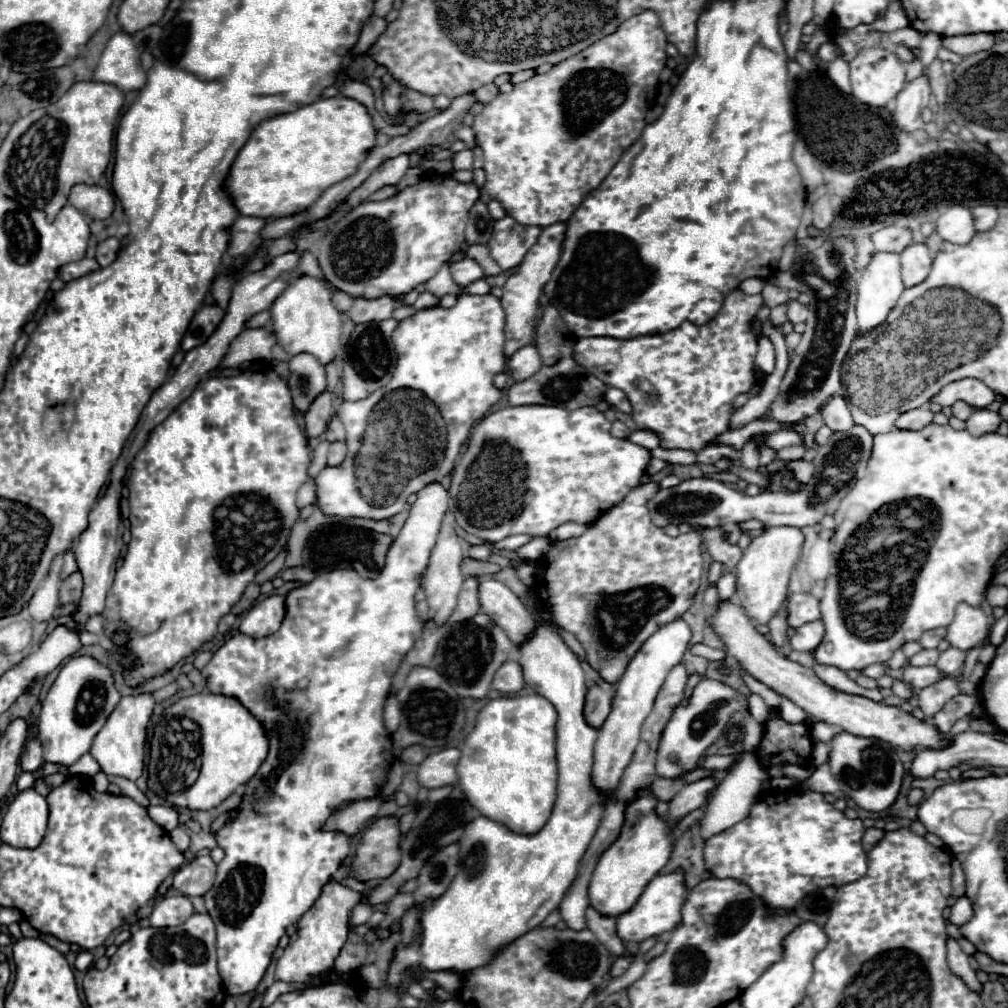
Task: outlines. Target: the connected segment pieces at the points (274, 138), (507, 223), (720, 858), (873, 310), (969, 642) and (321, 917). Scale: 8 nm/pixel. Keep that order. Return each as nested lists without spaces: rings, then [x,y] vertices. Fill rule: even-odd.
[[[345,96],[321,98],[313,104],[299,106],[293,112],[267,118],[253,130],[249,142],[239,152],[227,178],[227,190],[233,196],[237,210],[245,216],[293,216],[307,210],[323,190],[353,176],[357,172],[357,166],[375,148],[375,134],[377,132],[373,128],[373,118],[367,108],[361,102]]]
[[[511,216],[495,222],[495,232],[489,240],[489,250],[493,260],[501,266],[501,270],[513,270],[521,264],[523,256],[537,242],[541,228],[539,226],[523,226]]]
[[[771,792],[753,804],[745,822],[715,834],[705,844],[705,866],[717,878],[747,882],[771,908],[793,910],[809,892],[825,886],[843,886],[867,872],[867,854],[861,848],[863,822],[849,820],[823,800],[823,794]]]
[[[877,252],[869,266],[861,272],[859,286],[857,286],[857,302],[855,302],[855,314],[857,314],[857,332],[867,334],[873,328],[881,326],[887,318],[887,314],[895,308],[901,292],[905,286],[901,284],[901,264],[899,254],[893,252]]]
[[[959,604],[953,622],[947,626],[945,640],[961,650],[971,650],[987,640],[989,618],[981,608]]]
[[[333,880],[325,884],[321,896],[297,922],[297,932],[291,936],[291,942],[285,948],[285,954],[277,960],[275,978],[285,982],[309,982],[311,978],[333,970],[335,958],[339,956],[343,944],[347,942],[349,910],[357,902],[359,902],[359,894],[353,892],[351,888]]]

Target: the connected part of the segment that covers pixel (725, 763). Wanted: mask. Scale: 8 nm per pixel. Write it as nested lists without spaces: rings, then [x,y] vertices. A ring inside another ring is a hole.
[[[707,756],[701,764],[697,764],[699,768],[705,768],[709,772],[723,772],[731,766],[735,756]]]

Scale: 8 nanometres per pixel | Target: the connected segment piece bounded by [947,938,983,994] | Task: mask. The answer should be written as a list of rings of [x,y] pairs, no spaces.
[[[949,938],[949,942],[947,942],[947,962],[949,962],[951,972],[955,976],[959,976],[969,986],[969,990],[973,990],[975,994],[981,994],[983,984],[977,980],[975,970],[969,966],[967,954],[961,950],[957,940],[953,940],[953,938]]]

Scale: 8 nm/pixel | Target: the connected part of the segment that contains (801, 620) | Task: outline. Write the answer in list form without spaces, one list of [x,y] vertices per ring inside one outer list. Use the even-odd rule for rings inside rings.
[[[791,594],[789,596],[789,624],[793,628],[803,626],[807,622],[819,620],[819,600],[811,594]]]

